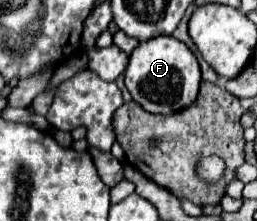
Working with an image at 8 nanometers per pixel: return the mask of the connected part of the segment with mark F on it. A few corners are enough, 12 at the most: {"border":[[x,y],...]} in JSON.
{"border":[[175,36],[131,52],[125,86],[153,114],[195,102],[201,70]]}

